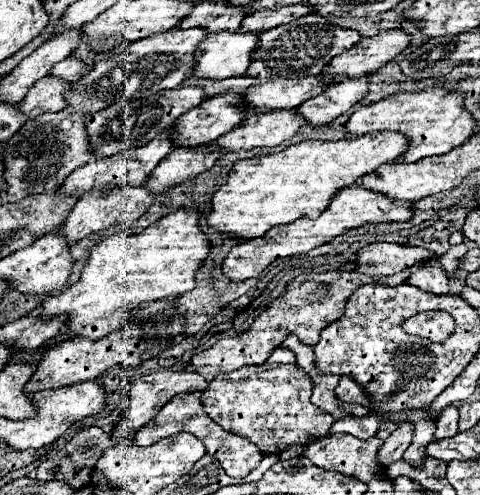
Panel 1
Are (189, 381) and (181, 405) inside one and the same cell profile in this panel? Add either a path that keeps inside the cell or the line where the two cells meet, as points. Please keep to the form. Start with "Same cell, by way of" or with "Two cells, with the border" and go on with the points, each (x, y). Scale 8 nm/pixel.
Two cells, with the border (134, 432), (138, 431), (142, 426), (149, 424), (150, 420), (153, 420), (154, 416), (170, 400), (174, 399), (174, 396), (192, 392), (201, 393)

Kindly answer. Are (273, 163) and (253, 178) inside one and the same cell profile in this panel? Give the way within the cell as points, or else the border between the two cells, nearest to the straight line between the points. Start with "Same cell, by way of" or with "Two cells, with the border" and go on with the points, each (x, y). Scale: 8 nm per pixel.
Same cell, by way of (262, 170)

